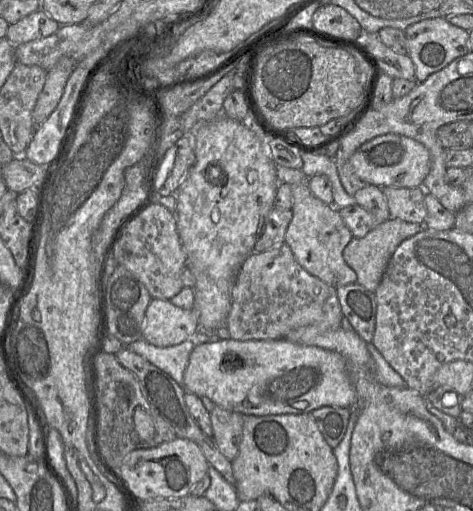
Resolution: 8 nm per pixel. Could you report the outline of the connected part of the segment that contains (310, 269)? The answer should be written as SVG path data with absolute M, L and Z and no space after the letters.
M307 184L292 186L292 219L287 228L284 243L294 254L298 263L310 274L326 284L339 288L357 281L356 272L343 259L343 250L353 235L344 223L339 210L316 198Z

